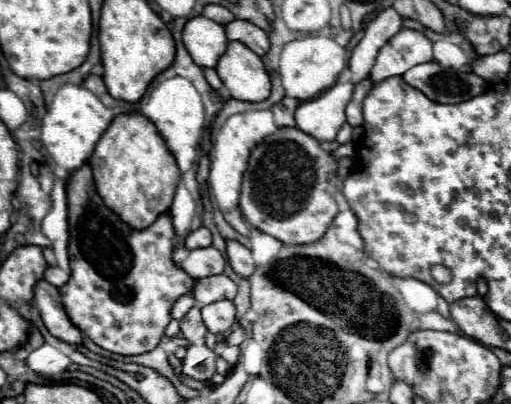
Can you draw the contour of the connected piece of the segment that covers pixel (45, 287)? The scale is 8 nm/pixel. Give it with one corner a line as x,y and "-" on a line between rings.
40,281
34,289
34,305
40,311
40,317
48,331
70,343
70,345
80,345
82,343
82,331
70,321
64,305
62,305
62,295
54,285
48,281

